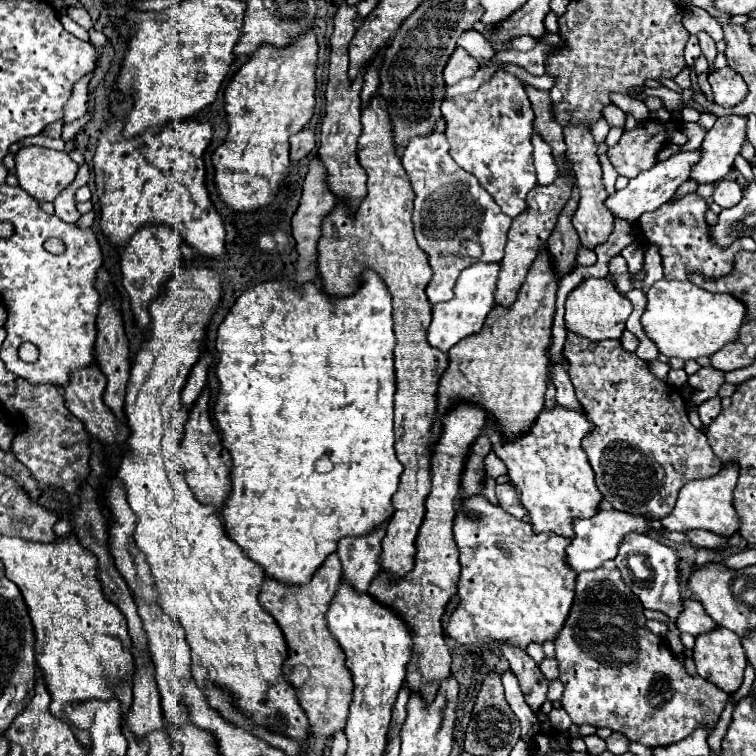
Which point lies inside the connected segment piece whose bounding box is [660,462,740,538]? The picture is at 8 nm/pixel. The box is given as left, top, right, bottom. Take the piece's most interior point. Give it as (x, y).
(707, 504)

